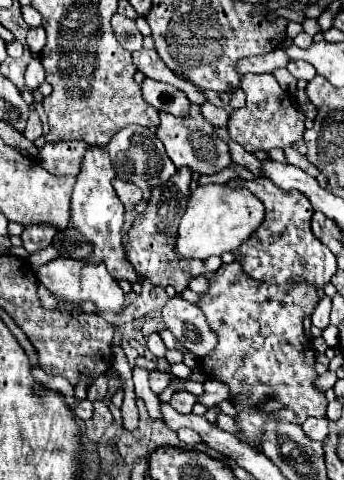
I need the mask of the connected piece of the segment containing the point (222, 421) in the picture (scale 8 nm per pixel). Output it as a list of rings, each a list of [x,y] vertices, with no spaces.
[[[220,413],[218,415],[216,423],[218,427],[222,428],[224,431],[230,432],[231,434],[237,436],[240,434],[234,419],[224,413]]]

